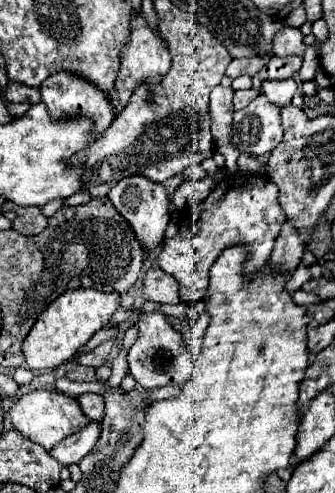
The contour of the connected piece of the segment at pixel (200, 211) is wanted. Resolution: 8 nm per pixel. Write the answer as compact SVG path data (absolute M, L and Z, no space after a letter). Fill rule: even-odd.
M252 172L226 176L210 192L210 196L192 210L188 222L182 226L182 234L164 240L164 248L156 256L154 268L174 276L180 286L180 298L188 304L194 304L206 294L212 264L230 246L240 246L248 254L244 262L246 278L254 278L256 274L264 272L274 248L274 240L278 238L284 222L286 216L278 204L278 188L268 176Z

